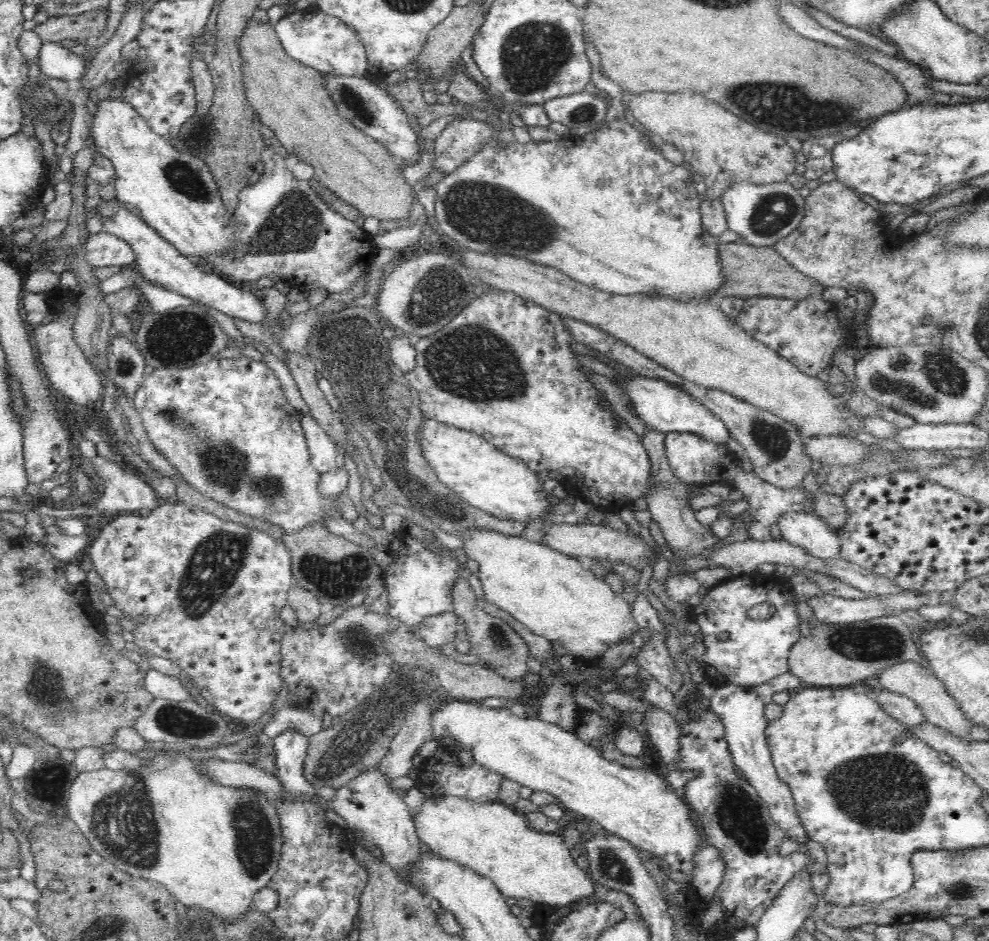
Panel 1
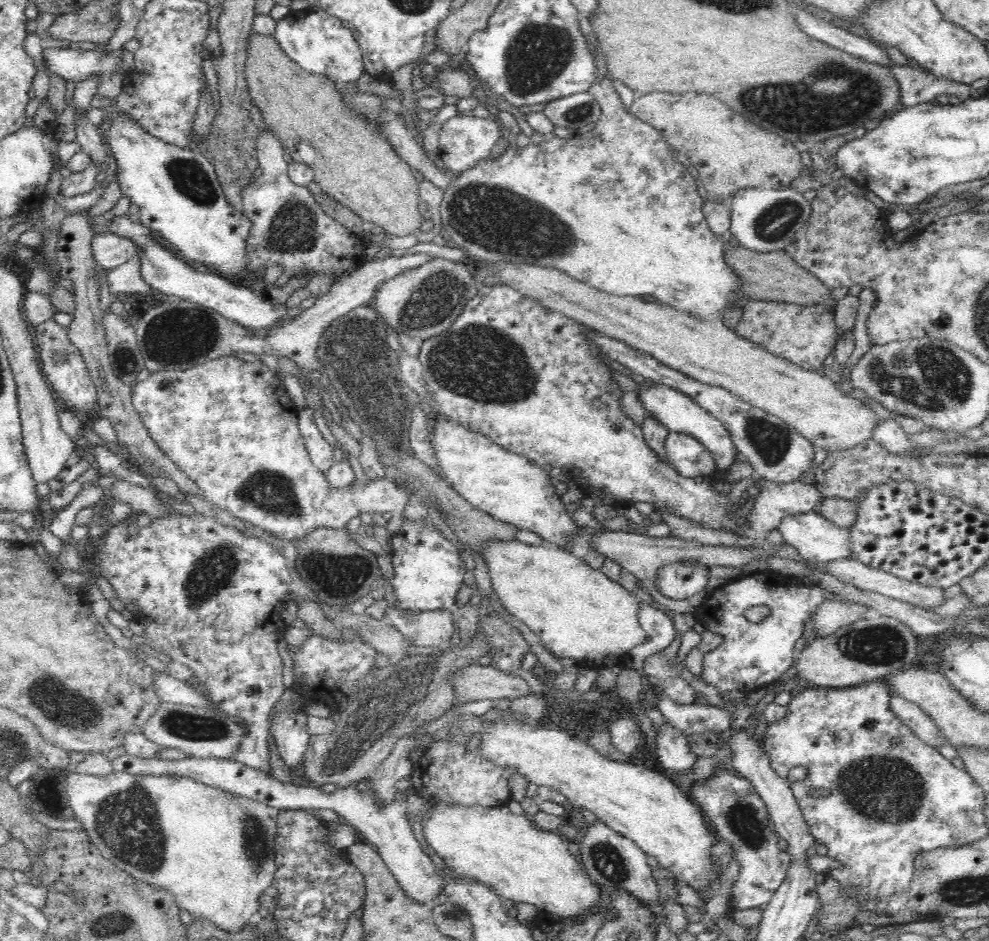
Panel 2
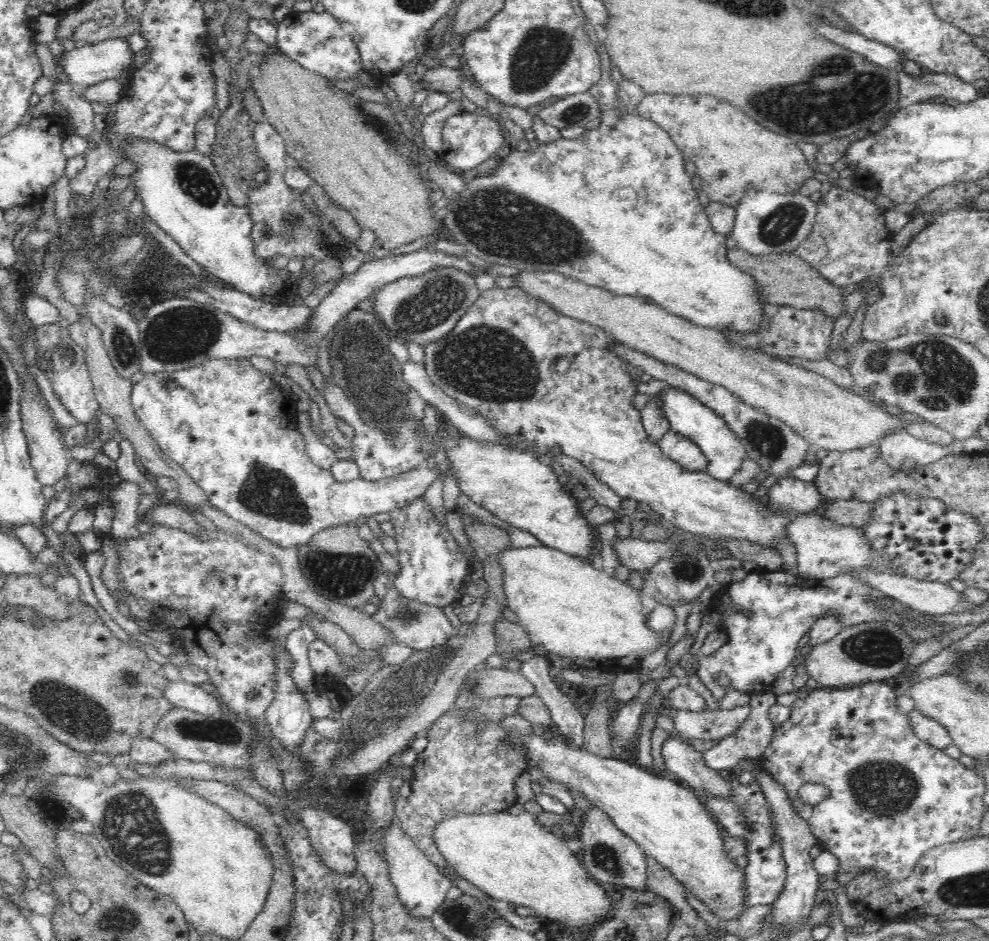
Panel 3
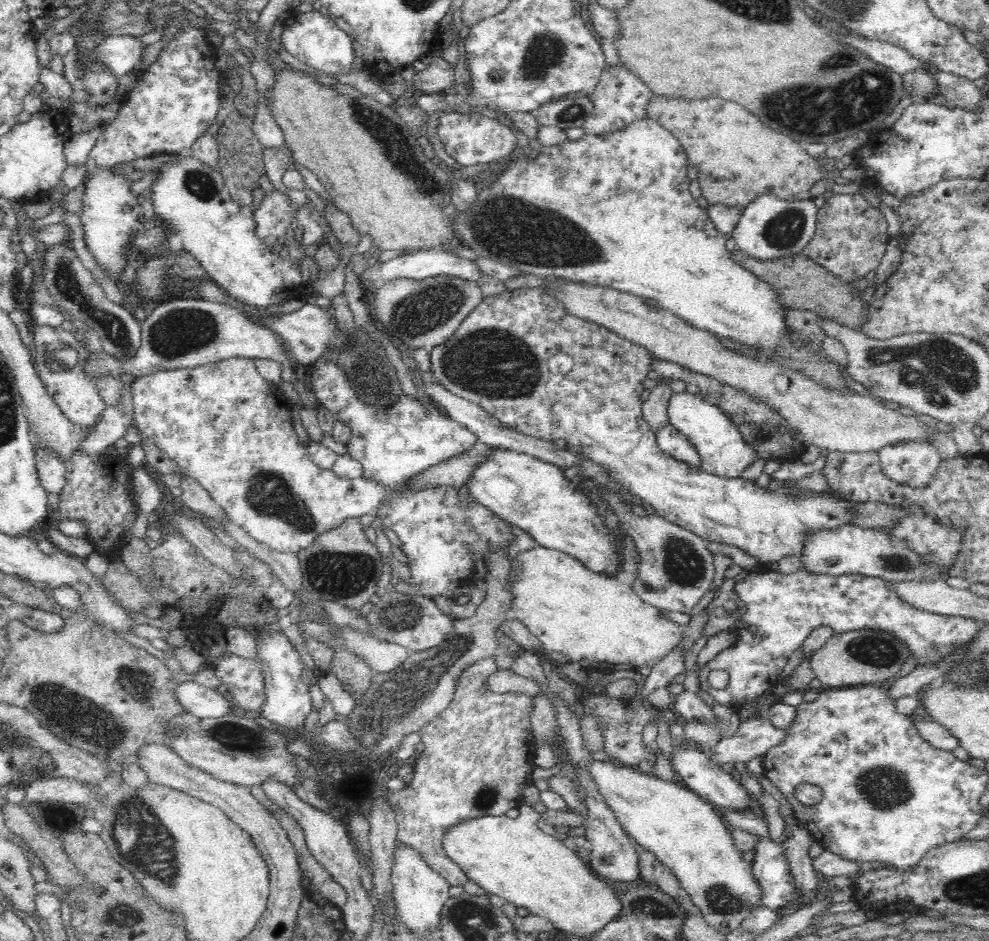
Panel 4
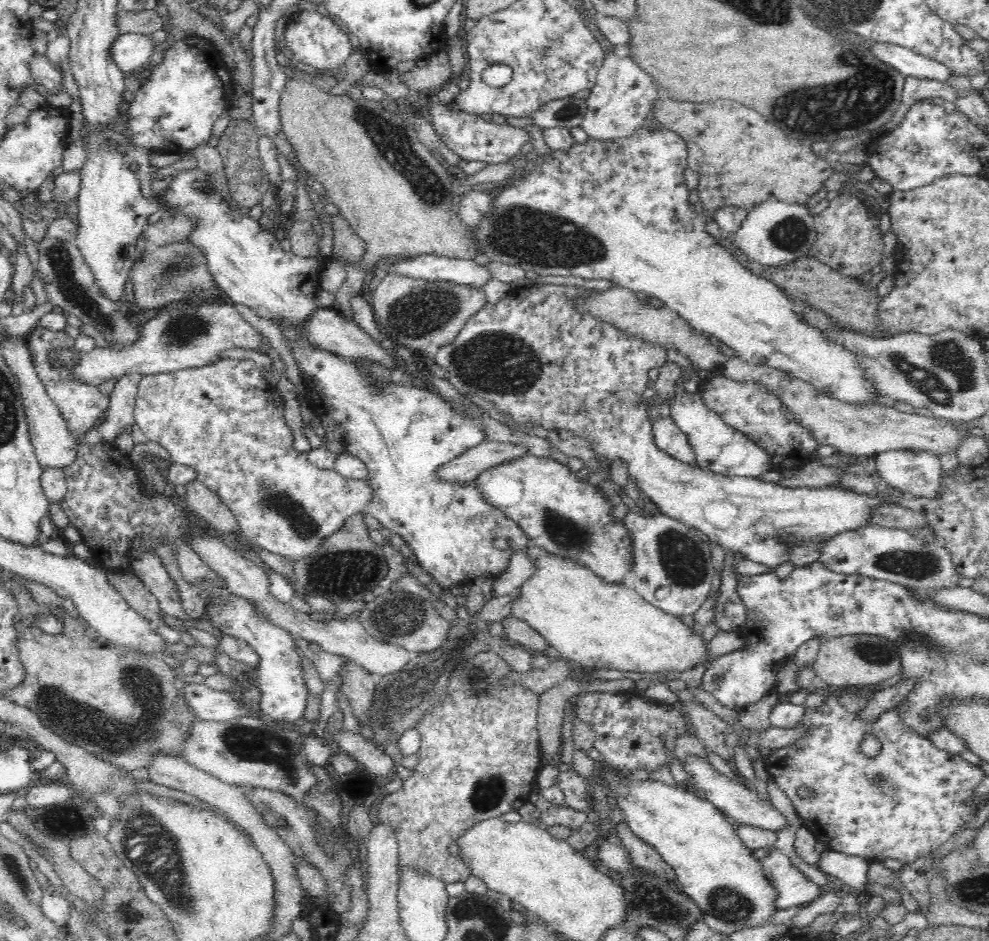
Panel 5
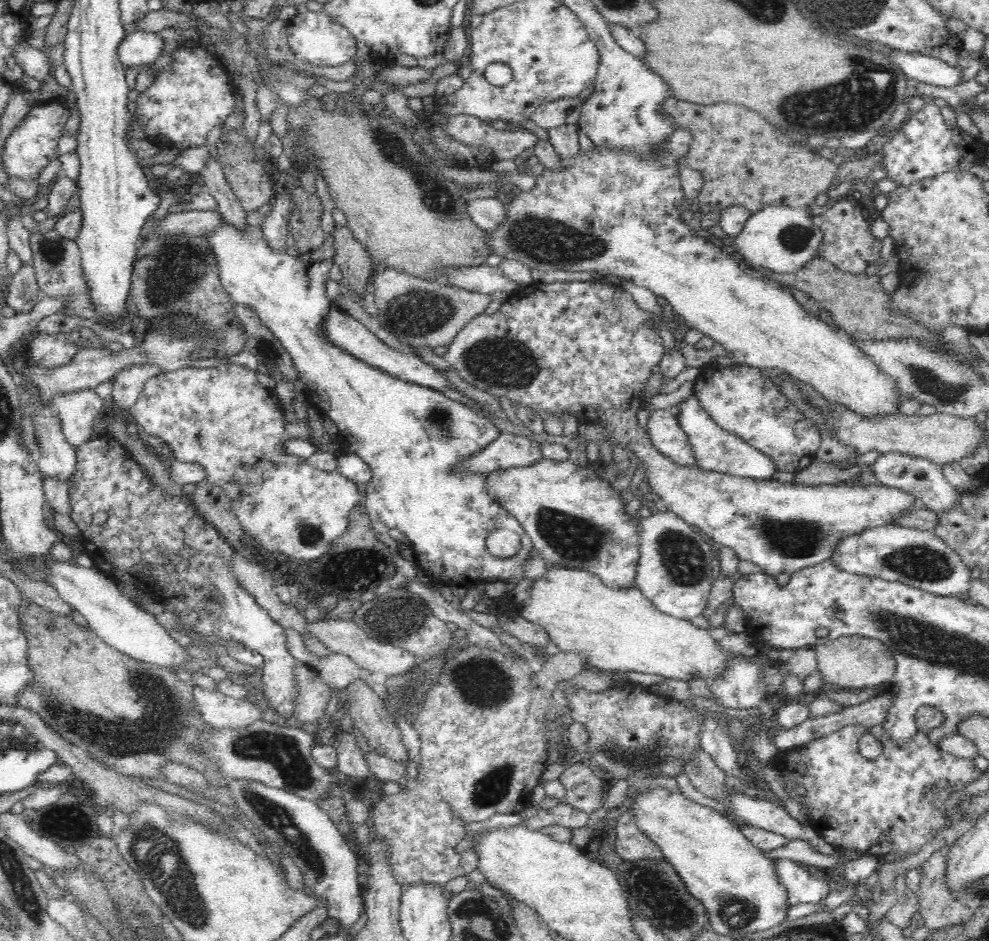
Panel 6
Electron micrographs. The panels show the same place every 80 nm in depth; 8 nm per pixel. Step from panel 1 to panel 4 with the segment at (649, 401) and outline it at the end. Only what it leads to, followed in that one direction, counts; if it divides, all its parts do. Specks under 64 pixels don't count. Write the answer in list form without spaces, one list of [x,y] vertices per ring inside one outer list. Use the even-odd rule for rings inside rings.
[[[687,390],[683,392],[674,393],[669,401],[667,408],[670,423],[680,432],[682,432],[701,457],[701,469],[704,472],[725,476],[728,478],[738,478],[742,476],[758,458],[760,453],[754,449],[750,444],[744,441],[743,435],[740,433],[739,428],[734,425],[731,420],[718,408],[715,404],[704,400],[700,393],[689,393]]]

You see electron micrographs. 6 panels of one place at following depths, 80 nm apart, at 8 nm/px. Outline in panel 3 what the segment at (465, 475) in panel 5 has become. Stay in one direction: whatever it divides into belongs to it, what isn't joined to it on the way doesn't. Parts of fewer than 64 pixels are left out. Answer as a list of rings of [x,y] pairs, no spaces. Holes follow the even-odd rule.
[[[219,359],[210,360],[186,370],[176,370],[174,372],[158,372],[157,374],[146,374],[142,380],[133,384],[131,390],[131,407],[140,423],[147,429],[150,437],[162,449],[166,457],[170,457],[174,462],[182,465],[182,468],[204,489],[210,504],[222,511],[236,522],[247,526],[252,532],[255,532],[261,538],[265,538],[278,548],[292,548],[304,546],[312,540],[314,534],[326,528],[332,528],[345,522],[352,522],[362,518],[362,516],[375,516],[380,512],[386,512],[394,507],[403,507],[408,501],[421,497],[436,480],[448,478],[444,470],[438,468],[428,468],[427,465],[417,470],[412,470],[396,476],[396,478],[382,480],[366,480],[361,476],[357,479],[347,481],[337,481],[330,470],[324,470],[315,465],[307,453],[307,446],[303,435],[297,430],[297,408],[296,401],[292,399],[288,392],[282,388],[279,383],[267,374],[256,370],[253,362],[248,359]]]

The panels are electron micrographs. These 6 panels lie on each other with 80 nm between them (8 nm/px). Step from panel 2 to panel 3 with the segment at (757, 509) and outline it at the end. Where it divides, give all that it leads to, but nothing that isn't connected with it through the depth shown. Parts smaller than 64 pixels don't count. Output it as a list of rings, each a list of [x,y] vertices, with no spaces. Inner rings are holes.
[[[784,476],[770,486],[766,501],[784,511],[788,509],[796,514],[800,511],[810,512],[818,503],[825,499],[821,496],[814,482],[803,481],[794,476]]]

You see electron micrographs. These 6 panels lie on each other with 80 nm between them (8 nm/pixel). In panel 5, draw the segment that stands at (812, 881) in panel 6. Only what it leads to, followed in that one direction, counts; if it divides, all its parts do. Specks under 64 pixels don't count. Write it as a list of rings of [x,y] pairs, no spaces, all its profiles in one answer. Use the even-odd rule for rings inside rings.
[[[778,848],[768,849],[768,856],[762,858],[766,875],[770,877],[772,885],[778,887],[778,898],[781,910],[811,904],[813,900],[822,896],[822,888],[808,880],[789,858],[784,856]]]

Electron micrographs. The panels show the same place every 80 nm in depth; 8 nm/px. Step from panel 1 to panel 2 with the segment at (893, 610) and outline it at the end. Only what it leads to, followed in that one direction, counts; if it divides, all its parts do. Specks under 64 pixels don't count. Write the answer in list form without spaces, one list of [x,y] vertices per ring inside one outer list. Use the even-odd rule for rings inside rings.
[[[832,600],[832,602],[824,603],[814,616],[815,638],[832,636],[842,626],[855,623],[865,616],[866,606],[853,601],[840,603],[838,600]]]

